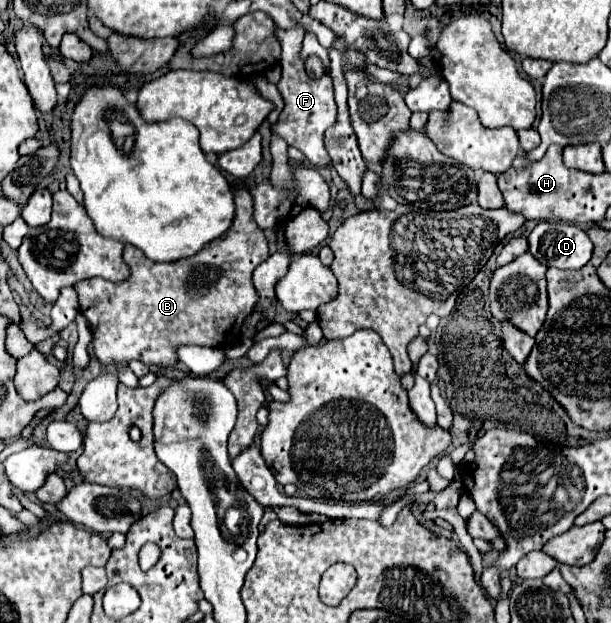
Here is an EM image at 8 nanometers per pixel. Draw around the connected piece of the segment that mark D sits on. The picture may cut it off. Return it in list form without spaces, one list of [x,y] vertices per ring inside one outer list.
[[[541,221],[529,233],[529,253],[545,267],[581,269],[589,263],[593,243],[587,233],[571,223]]]

